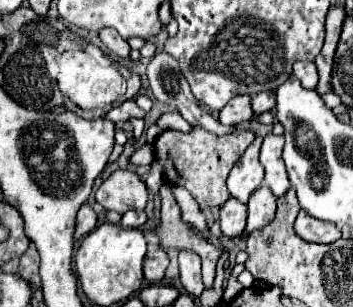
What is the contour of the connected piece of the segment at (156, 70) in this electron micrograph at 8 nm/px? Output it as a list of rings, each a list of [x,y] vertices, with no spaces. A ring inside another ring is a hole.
[[[165,51],[157,53],[151,63],[147,65],[147,77],[151,83],[153,95],[161,103],[175,105],[179,113],[189,121],[193,127],[203,127],[205,131],[211,131],[215,135],[229,135],[235,131],[231,125],[221,125],[219,119],[215,119],[205,107],[197,103],[193,97],[187,79],[179,71],[179,65],[173,57],[169,57]]]

